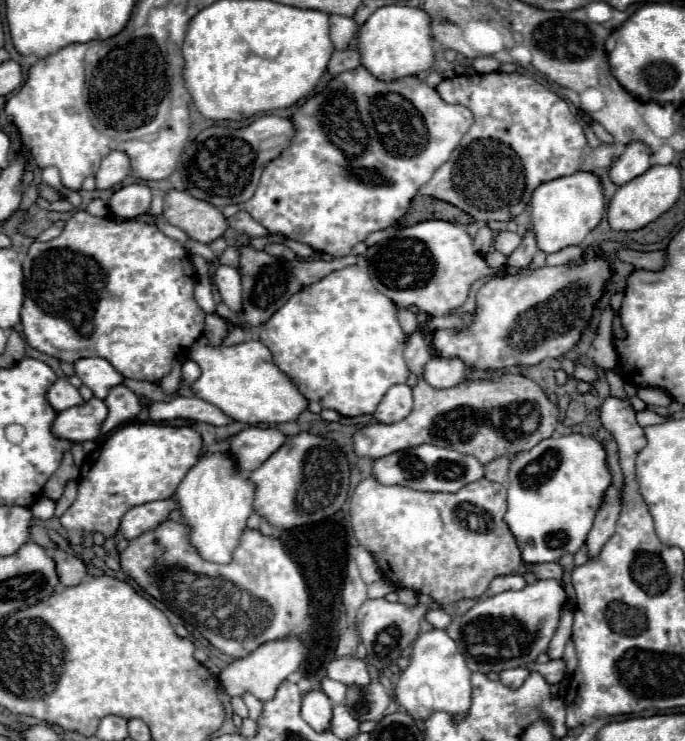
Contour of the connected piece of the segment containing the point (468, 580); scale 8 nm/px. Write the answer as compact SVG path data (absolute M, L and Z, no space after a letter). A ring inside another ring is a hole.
M368 477L356 485L350 499L350 519L354 535L358 543L374 555L382 575L388 581L392 581L396 587L430 595L440 605L456 603L462 599L478 599L488 589L490 581L498 575L524 573L528 583L536 581L536 575L532 571L526 571L528 563L522 561L522 551L518 549L518 543L510 533L510 527L504 523L504 513L506 513L506 485L492 483L486 479L478 479L462 487L458 493L424 493L400 485L394 487L380 485L374 477ZM460 501L490 501L490 515L494 521L494 529L478 533L470 531L460 521L456 521L454 507Z

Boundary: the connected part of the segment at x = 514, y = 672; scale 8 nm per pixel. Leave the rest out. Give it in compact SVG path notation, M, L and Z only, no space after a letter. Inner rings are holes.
M518 667L518 669L506 669L506 671L502 671L498 677L500 677L502 685L506 685L510 689L518 689L526 681L528 675L530 675L530 671L526 667Z

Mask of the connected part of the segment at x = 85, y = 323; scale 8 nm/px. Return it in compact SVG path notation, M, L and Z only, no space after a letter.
M82 209L76 211L66 221L66 227L60 237L50 239L46 243L32 243L30 245L30 251L24 259L24 285L26 285L24 287L26 297L24 297L24 307L22 307L22 327L24 327L24 339L32 349L46 353L58 361L68 361L68 363L74 363L82 357L102 357L102 359L108 359L128 379L158 383L166 373L170 373L176 355L184 353L202 335L202 329L204 329L204 315L206 313L194 301L194 267L190 263L190 255L186 253L186 249L178 241L166 237L156 225L134 221L134 219L118 223L112 219L92 217Z

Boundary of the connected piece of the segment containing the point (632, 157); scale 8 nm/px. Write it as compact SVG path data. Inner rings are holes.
M632 141L628 143L626 151L614 161L610 167L610 179L616 185L624 185L632 181L634 177L640 177L652 167L650 163L650 149L642 141Z

